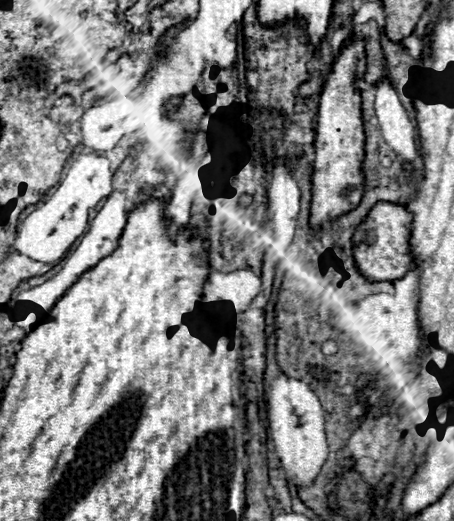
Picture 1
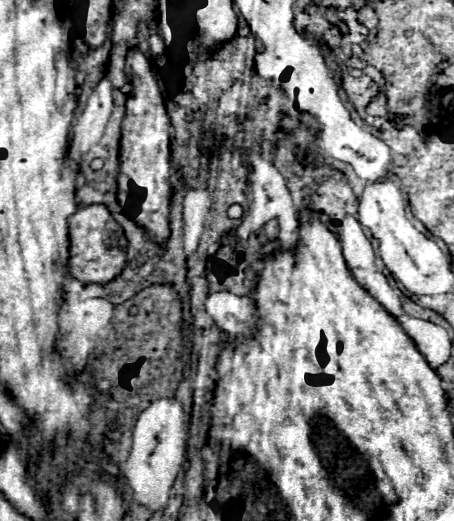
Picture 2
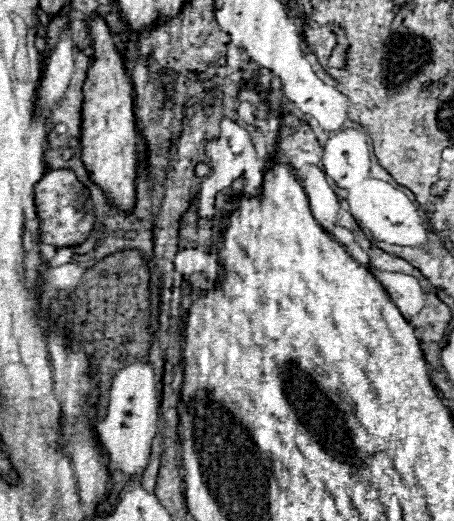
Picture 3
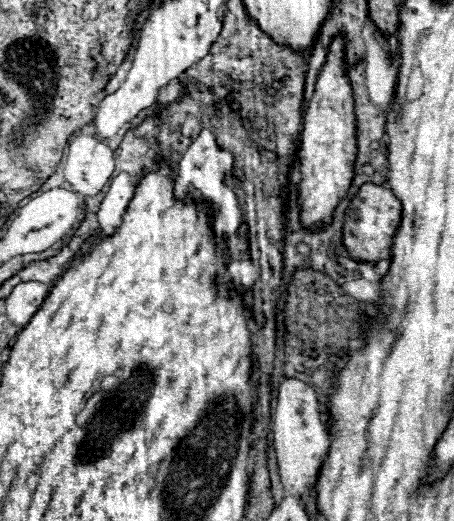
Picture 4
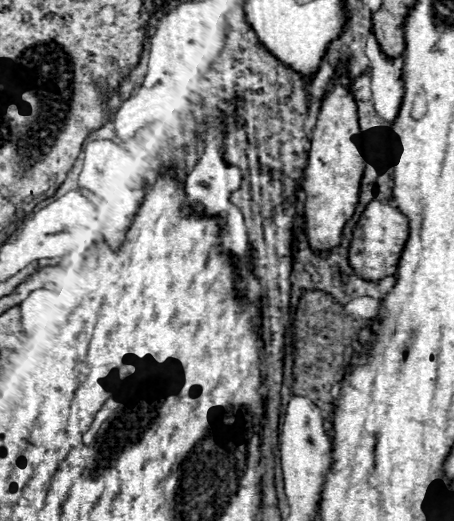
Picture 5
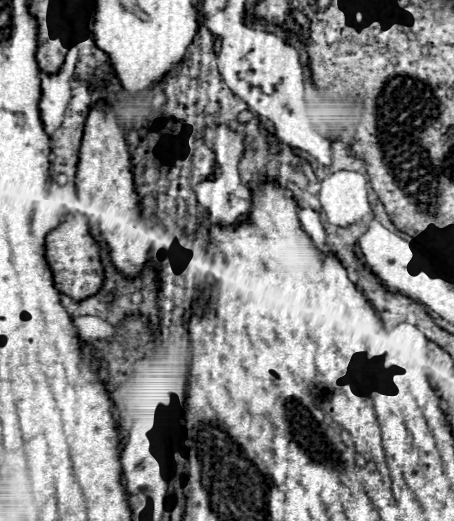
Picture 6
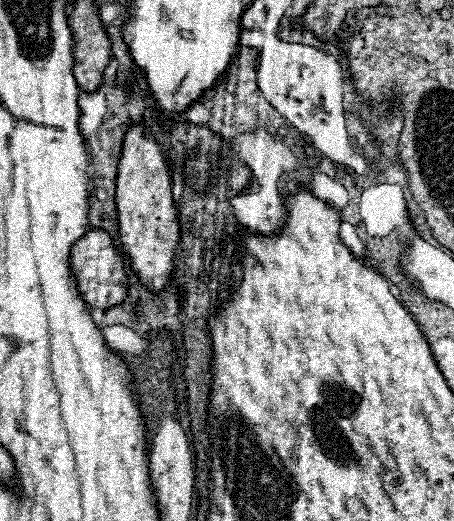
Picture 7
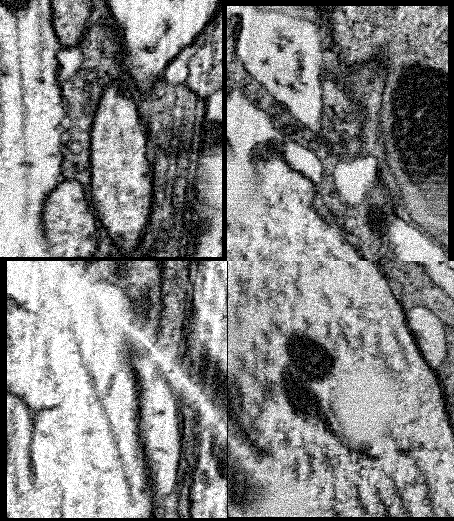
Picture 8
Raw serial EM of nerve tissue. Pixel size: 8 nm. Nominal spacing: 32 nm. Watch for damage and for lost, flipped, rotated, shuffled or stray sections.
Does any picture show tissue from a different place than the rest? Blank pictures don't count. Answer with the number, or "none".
none

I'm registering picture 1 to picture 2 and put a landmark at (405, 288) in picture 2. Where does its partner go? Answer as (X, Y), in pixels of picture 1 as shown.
(62, 254)

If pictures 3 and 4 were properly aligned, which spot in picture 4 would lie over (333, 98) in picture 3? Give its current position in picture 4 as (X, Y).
(103, 107)

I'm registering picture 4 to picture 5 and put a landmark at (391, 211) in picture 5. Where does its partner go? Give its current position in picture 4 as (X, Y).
(386, 193)

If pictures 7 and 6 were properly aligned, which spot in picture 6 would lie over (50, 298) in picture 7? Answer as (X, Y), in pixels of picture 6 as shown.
(25, 287)

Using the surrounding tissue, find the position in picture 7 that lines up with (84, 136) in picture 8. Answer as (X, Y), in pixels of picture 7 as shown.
(108, 184)

